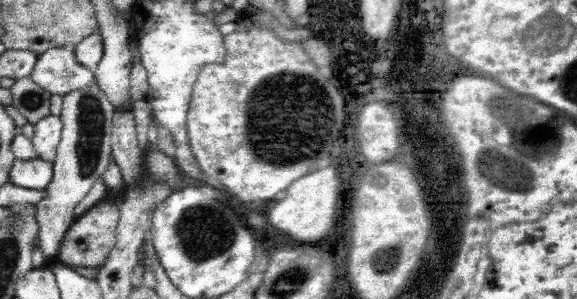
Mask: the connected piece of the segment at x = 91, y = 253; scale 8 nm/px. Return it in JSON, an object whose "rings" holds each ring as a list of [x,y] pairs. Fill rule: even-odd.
{"rings":[[[103,199],[75,218],[61,240],[56,261],[69,267],[99,267],[101,270],[116,242],[120,201],[121,199]]]}

